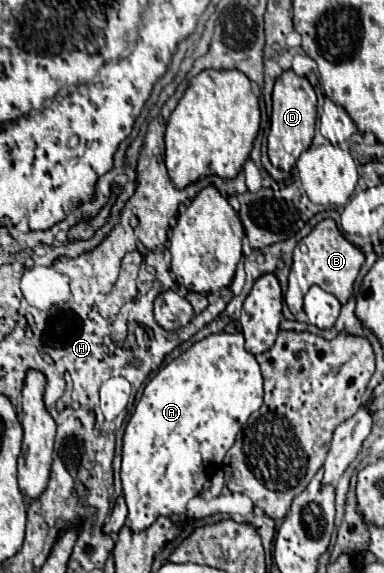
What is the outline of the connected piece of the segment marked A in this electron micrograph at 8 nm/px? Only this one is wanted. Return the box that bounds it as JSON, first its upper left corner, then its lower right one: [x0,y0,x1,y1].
[120,333,262,533]

